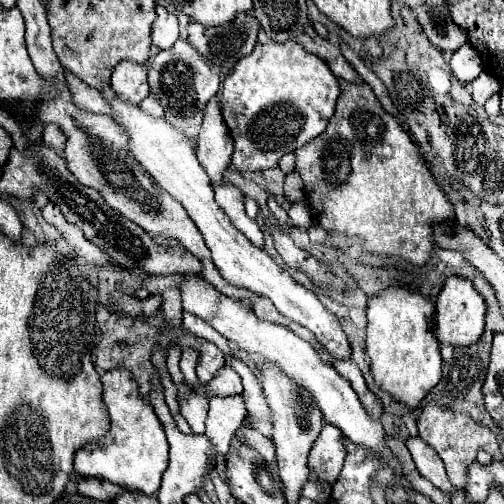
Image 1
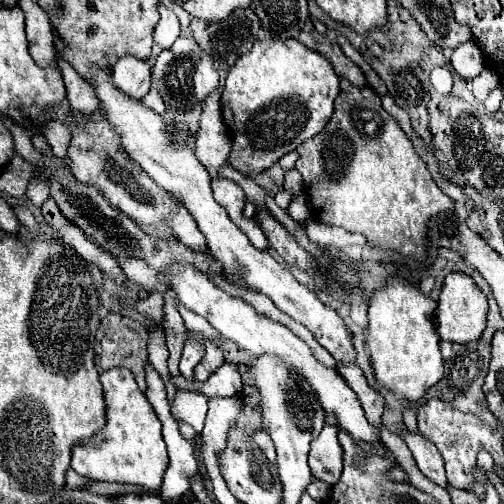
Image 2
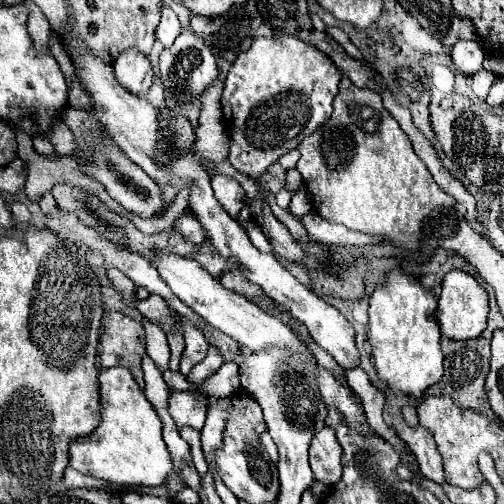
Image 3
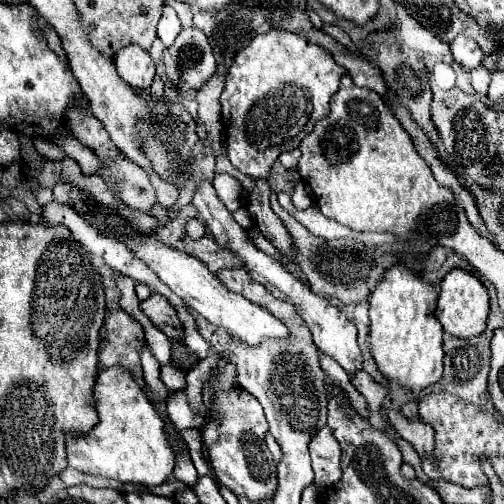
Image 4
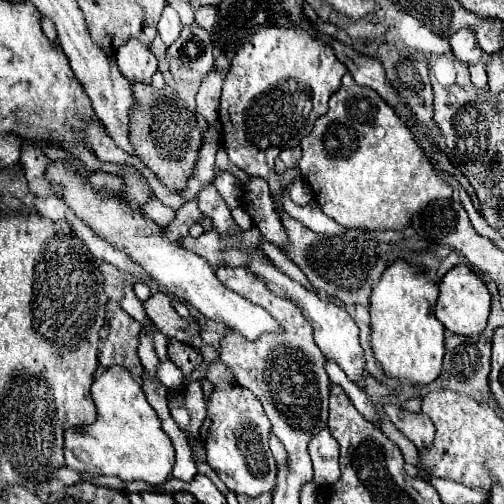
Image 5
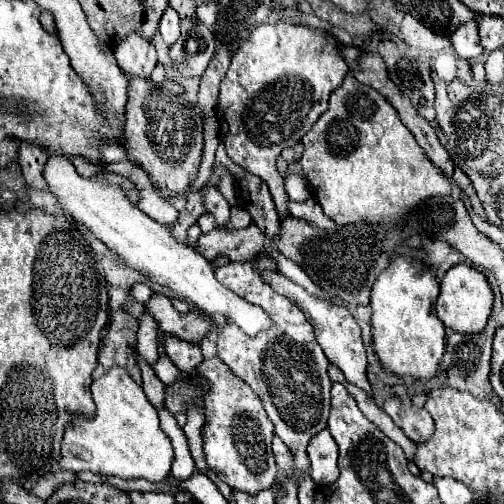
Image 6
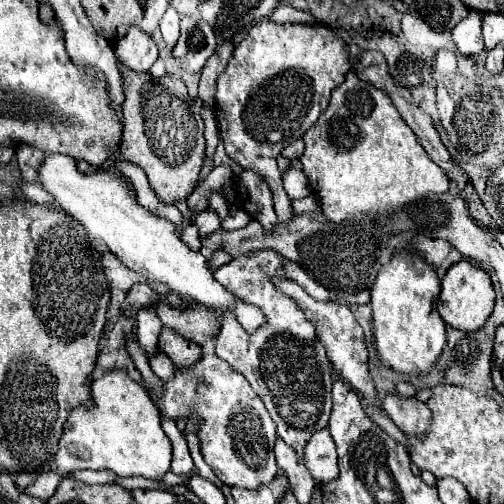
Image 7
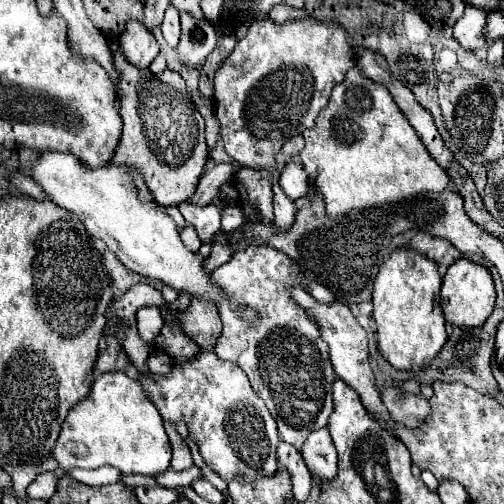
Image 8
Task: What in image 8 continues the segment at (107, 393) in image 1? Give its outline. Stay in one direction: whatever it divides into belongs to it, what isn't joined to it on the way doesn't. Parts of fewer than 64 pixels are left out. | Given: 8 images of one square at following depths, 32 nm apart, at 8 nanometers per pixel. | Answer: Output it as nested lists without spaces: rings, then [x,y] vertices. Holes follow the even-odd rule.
[[[124,372],[102,374],[92,384],[90,396],[72,410],[76,410],[76,418],[64,420],[54,450],[60,476],[72,468],[100,468],[108,464],[122,476],[144,474],[156,478],[170,468],[172,448],[162,426],[162,416],[146,396],[142,384],[130,380]]]

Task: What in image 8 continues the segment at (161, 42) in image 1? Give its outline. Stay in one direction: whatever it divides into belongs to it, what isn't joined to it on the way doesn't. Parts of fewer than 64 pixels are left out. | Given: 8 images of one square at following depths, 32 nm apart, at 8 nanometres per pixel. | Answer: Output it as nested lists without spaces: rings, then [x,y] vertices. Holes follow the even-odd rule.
[[[168,6],[160,28],[162,28],[164,40],[168,42],[168,46],[176,48],[176,44],[180,40],[180,14],[178,14],[178,10],[174,6]]]

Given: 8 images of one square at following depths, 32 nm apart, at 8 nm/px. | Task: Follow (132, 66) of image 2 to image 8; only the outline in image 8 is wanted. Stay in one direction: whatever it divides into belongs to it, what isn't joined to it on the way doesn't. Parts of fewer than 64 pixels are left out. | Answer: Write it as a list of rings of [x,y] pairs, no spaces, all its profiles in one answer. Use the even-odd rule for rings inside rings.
[[[128,24],[124,36],[120,36],[120,52],[134,68],[148,70],[158,56],[158,42],[148,30],[140,28],[140,24]]]

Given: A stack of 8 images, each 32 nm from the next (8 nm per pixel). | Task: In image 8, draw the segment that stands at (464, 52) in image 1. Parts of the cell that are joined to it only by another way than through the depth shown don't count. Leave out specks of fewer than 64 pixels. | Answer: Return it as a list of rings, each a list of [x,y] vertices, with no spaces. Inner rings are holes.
[[[466,6],[464,16],[454,24],[454,40],[468,52],[476,52],[482,46],[486,46],[484,42],[484,26],[486,26],[486,16],[488,12],[484,12],[482,8],[472,8]]]

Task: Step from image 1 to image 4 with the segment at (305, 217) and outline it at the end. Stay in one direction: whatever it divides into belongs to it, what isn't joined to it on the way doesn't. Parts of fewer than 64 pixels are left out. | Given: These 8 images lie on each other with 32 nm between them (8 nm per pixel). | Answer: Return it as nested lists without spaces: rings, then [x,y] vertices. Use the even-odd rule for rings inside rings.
[[[301,180],[294,186],[291,198],[292,204],[294,204],[298,210],[306,210],[306,208],[310,208],[313,203],[311,193]]]

